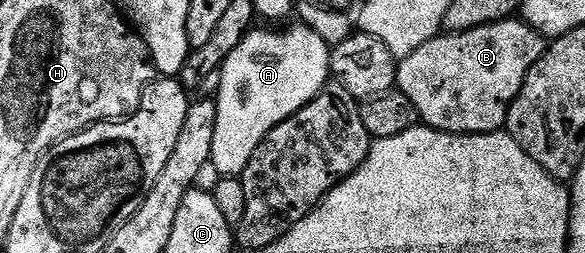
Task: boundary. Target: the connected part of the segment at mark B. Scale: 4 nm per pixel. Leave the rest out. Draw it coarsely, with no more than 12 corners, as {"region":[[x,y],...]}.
{"region":[[517,16],[442,32],[396,89],[444,134],[495,134],[547,39]]}

